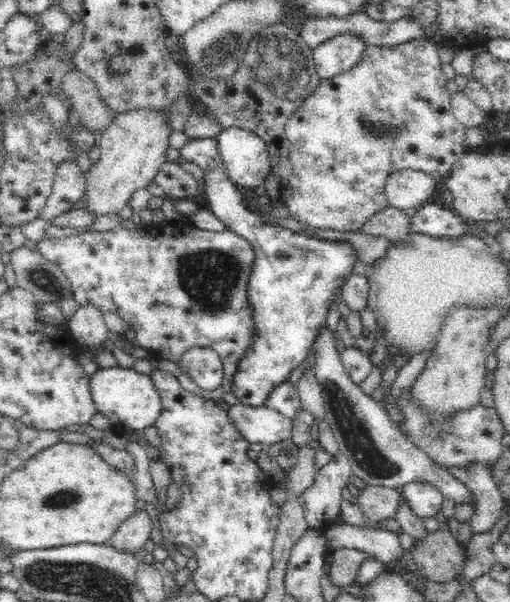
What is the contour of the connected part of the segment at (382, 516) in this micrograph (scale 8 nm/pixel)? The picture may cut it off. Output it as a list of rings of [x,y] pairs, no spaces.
[[[370,486],[359,491],[356,495],[356,507],[364,512],[364,518],[368,522],[380,522],[388,518],[394,518],[402,495],[400,489],[382,486]]]

